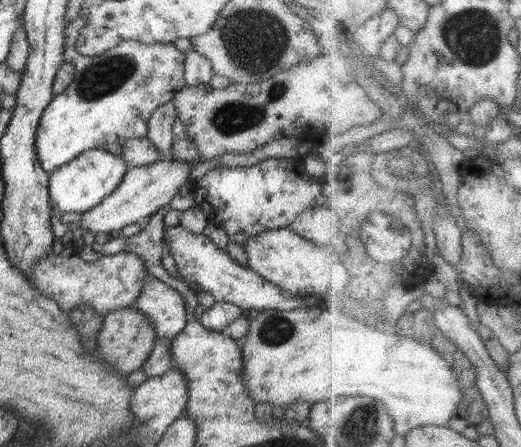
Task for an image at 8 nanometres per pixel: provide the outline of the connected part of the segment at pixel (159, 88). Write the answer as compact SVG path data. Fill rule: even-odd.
M80 17L72 19L65 28L65 45L64 45L64 58L65 62L71 64L71 66L75 69L75 74L73 77L73 81L69 84L69 87L62 92L62 94L56 95L53 97L52 102L48 103L48 106L44 109L42 116L39 120L39 125L36 131L35 138L35 151L40 161L41 167L47 172L51 173L53 170L68 164L71 160L74 160L79 154L82 154L85 150L90 149L102 149L104 144L124 144L125 140L129 138L142 138L146 137L148 134L148 123L151 114L159 107L166 104L168 101L173 101L175 98L175 94L182 90L187 84L184 80L184 61L185 54L182 53L178 48L174 47L172 43L164 44L161 42L160 44L142 44L137 40L124 40L113 46L110 50L104 52L104 54L99 54L98 56L84 56L78 55L76 52L76 43L77 43L77 35L82 28L80 25Z

